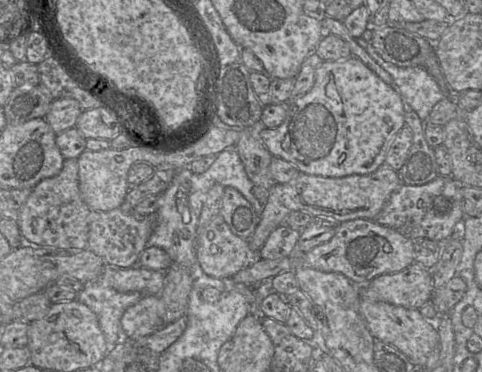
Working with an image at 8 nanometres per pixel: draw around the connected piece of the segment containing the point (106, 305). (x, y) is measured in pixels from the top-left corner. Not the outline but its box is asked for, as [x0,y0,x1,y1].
[75,279,142,350]

